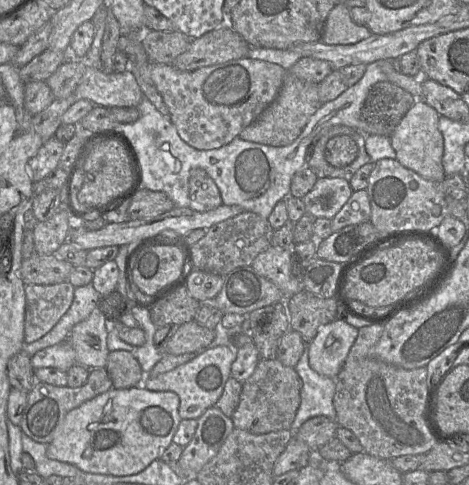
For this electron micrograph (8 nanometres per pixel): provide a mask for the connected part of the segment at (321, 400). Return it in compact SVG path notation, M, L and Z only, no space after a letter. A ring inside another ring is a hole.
M304 342L303 353L294 367L302 381L300 405L291 425L293 432L308 419L316 416L326 416L337 421L337 413L333 398L335 394L335 379L323 376L309 365L309 343Z

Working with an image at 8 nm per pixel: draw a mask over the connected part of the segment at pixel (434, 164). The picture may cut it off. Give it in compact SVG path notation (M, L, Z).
M416 99L390 135L397 161L423 178L437 184L441 184L446 177L442 164L444 140L438 127L439 118L440 115L434 108L426 104L423 99Z

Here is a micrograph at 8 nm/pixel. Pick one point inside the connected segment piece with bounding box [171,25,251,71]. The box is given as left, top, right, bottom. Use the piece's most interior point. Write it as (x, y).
(222, 44)

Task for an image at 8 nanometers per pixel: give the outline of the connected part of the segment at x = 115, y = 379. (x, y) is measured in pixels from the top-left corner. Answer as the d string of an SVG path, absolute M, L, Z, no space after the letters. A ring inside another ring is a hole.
M128 351L109 352L105 367L115 389L130 389L142 384L146 374L138 360Z

